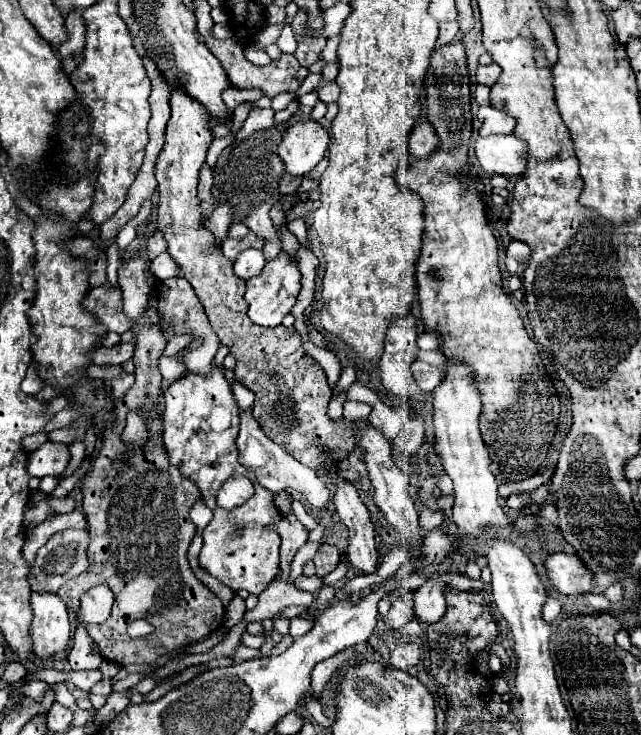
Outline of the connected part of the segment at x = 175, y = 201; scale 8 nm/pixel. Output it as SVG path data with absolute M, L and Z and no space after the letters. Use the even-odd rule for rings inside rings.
M183 90L171 92L171 118L165 130L165 146L155 166L155 178L159 182L159 230L165 236L167 252L179 264L181 276L187 278L201 300L205 314L231 354L237 358L235 376L255 394L253 416L263 432L283 446L295 460L313 468L315 472L327 472L327 468L339 468L339 462L347 460L357 444L355 422L331 420L327 416L327 404L333 396L323 368L303 350L301 336L295 328L255 326L247 316L245 282L235 278L231 262L223 258L219 246L211 246L211 230L203 230L201 202L197 198L199 168L205 162L207 148L213 140L209 132L207 110L193 102Z

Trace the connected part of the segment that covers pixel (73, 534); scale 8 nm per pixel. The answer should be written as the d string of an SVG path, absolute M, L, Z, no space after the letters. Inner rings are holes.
M63 530L49 538L45 546L39 548L35 564L29 574L29 584L33 592L49 592L57 594L57 590L71 578L79 576L87 570L87 546L89 546L89 534L87 530Z

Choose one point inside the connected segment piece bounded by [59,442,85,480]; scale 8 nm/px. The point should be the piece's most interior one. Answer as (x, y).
(77, 450)

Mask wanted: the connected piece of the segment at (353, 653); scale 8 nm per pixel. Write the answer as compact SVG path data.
M357 644L355 648L347 648L347 650L331 656L331 658L319 662L319 664L313 668L313 676L311 676L311 694L317 698L317 696L325 690L327 682L331 680L333 672L337 670L337 666L349 662L351 658L361 660L359 654L371 654L371 646L369 646L369 644Z

